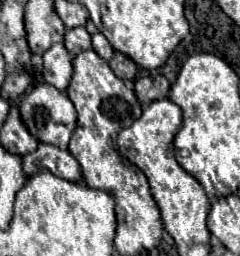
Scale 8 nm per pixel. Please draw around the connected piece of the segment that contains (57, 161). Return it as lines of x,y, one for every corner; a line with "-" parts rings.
38,144
38,150
22,158
22,168
26,176
32,176
40,170
50,170
54,176
68,182
82,182
82,172
78,160
52,144

